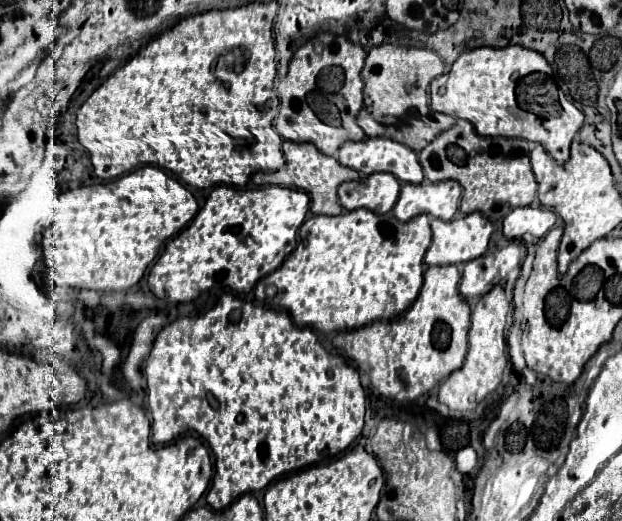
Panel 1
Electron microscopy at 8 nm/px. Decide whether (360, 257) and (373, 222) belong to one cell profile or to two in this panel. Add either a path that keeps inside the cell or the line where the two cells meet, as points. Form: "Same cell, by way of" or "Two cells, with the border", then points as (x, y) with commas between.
Same cell, by way of (368, 240)

